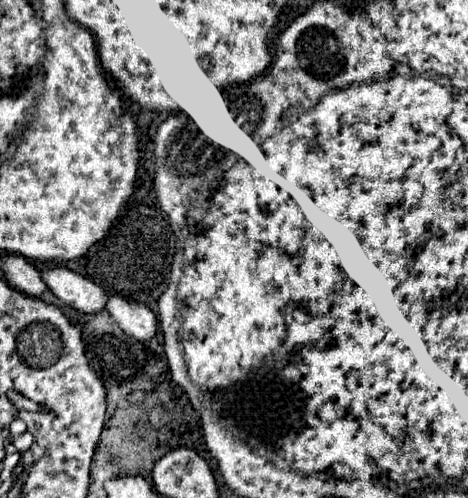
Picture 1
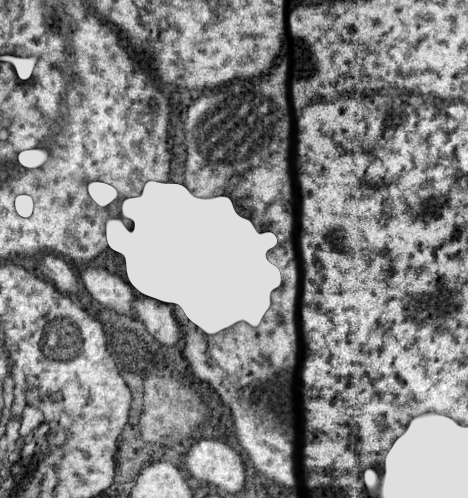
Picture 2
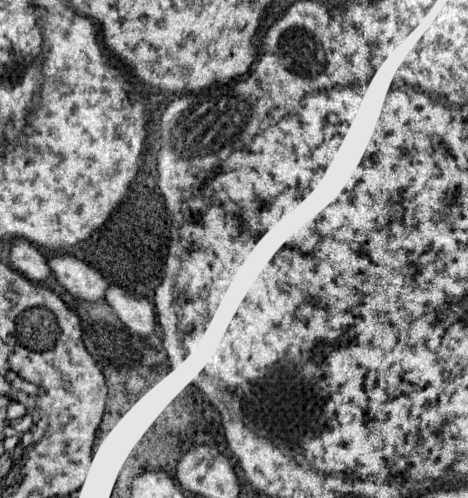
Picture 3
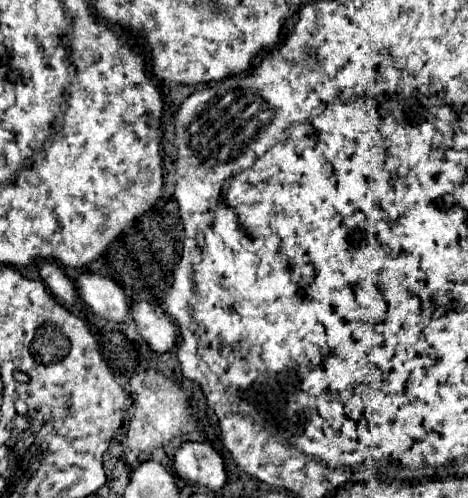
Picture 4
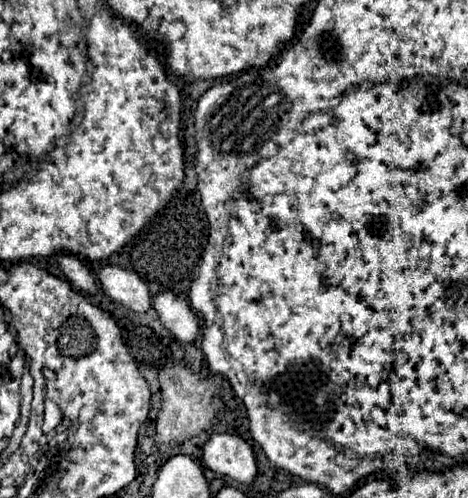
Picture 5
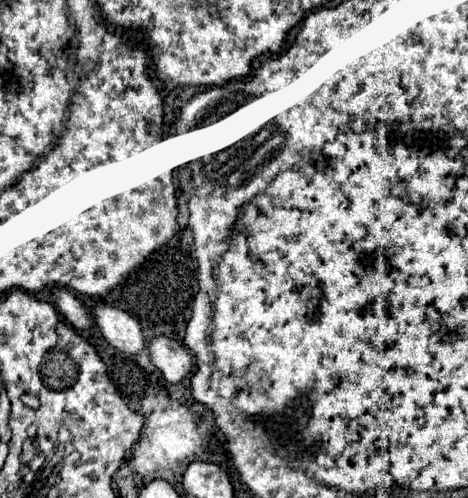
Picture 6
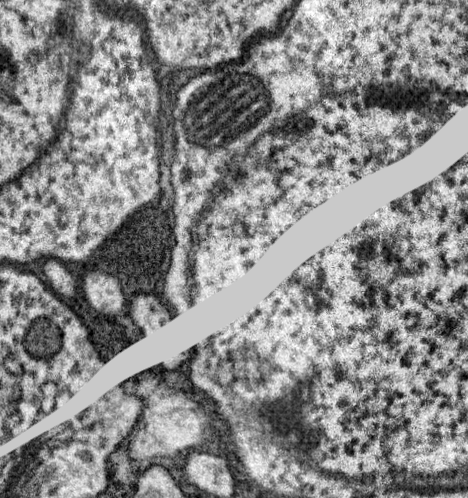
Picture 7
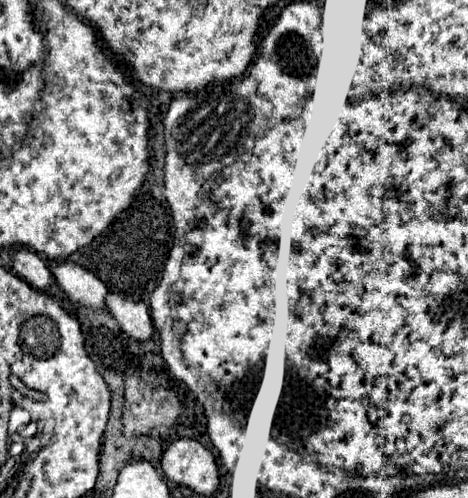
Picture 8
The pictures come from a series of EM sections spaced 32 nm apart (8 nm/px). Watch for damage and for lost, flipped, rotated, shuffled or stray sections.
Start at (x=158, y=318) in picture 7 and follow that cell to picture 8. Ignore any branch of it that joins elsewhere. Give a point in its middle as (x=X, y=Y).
(x=134, y=317)

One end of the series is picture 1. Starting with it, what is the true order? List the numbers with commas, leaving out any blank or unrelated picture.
1, 3, 8, 2, 5, 4, 6, 7

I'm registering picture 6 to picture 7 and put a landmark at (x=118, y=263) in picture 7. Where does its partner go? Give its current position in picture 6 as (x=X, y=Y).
(x=140, y=306)

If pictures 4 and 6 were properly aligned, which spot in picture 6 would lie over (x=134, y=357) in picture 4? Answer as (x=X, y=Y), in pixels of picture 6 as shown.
(x=145, y=383)

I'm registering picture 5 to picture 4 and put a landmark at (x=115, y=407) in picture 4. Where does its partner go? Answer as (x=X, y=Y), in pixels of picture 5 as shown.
(x=143, y=401)

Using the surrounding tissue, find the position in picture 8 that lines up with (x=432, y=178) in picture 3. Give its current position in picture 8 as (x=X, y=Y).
(x=428, y=171)

